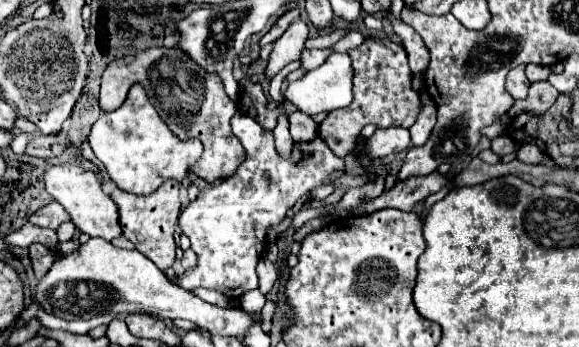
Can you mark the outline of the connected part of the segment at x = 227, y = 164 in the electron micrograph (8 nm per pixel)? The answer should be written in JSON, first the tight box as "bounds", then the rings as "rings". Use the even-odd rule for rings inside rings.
{"bounds":[100,48,244,184],"rings":[[[148,48],[140,54],[124,56],[108,64],[108,68],[102,74],[100,108],[104,112],[120,108],[128,96],[128,90],[136,82],[146,90],[160,118],[180,140],[198,138],[204,144],[200,160],[192,166],[192,172],[196,176],[212,184],[236,172],[236,166],[244,162],[244,148],[240,146],[240,140],[232,134],[230,120],[236,114],[236,104],[224,92],[220,78],[216,78],[214,74],[206,74],[178,48]]]}

